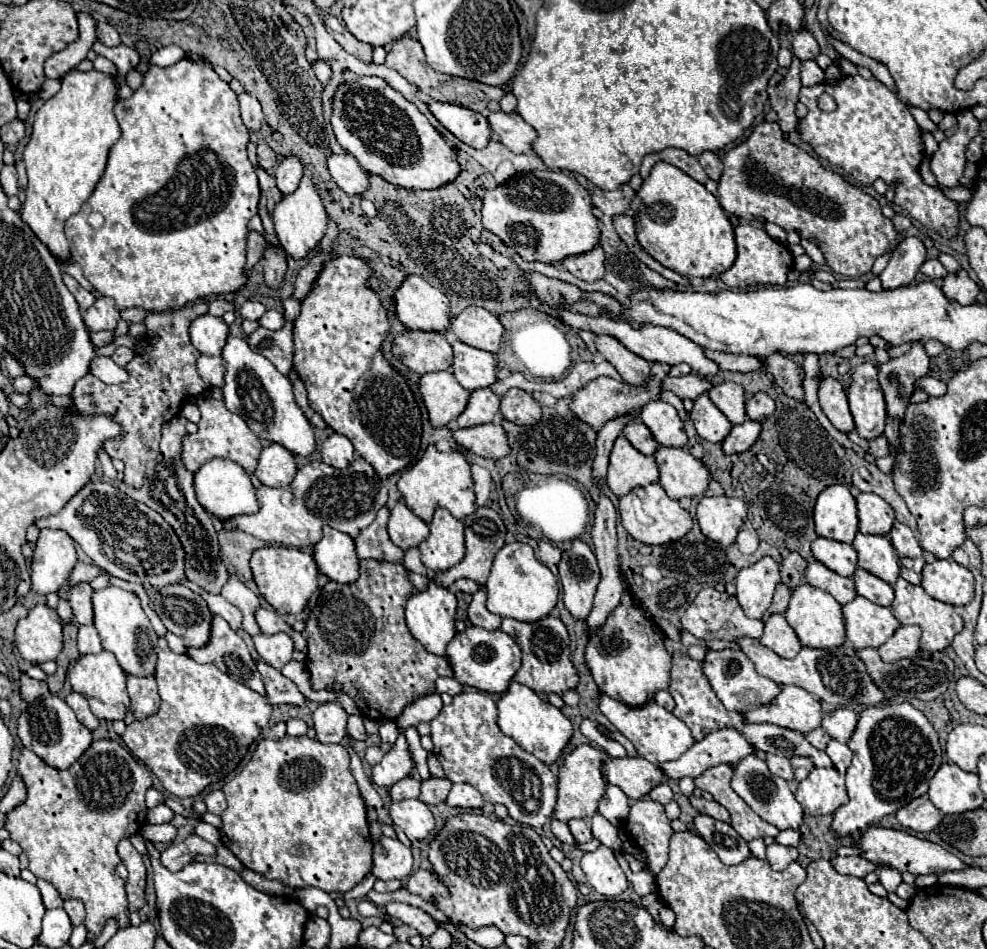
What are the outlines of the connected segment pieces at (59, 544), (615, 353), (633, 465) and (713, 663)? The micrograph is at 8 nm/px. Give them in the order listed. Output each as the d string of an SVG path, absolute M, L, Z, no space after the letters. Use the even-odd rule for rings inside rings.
M49 528L41 530L33 548L31 590L43 596L59 592L59 588L69 580L75 564L75 542L65 532Z
M597 336L595 346L607 358L607 362L613 364L613 368L621 374L621 378L627 384L643 386L647 382L651 364L647 364L647 360L639 360L639 356L635 356L633 352L623 348L623 344L619 344L619 340L615 340L611 336Z
M625 436L615 440L615 446L609 456L607 486L611 492L621 498L635 486L647 486L659 480L659 468L655 468L653 456L643 456L635 450Z
M707 650L705 660L703 660L703 672L713 688L713 692L717 694L717 698L723 702L723 706L727 710L735 710L735 712L749 712L755 710L759 706L769 704L779 692L779 684L775 684L773 680L757 674L755 666L751 664L751 660L739 650Z

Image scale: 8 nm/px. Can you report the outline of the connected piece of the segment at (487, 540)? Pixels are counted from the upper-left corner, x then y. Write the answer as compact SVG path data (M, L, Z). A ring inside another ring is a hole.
M477 508L473 514L465 516L463 518L463 524L465 524L465 544L467 544L467 554L465 554L465 560L455 564L453 568L437 574L433 578L433 582L437 586L443 586L443 588L449 588L455 580L459 578L471 578L473 582L477 582L479 586L483 586L487 582L487 576L489 576L489 570L491 570L491 564L493 564L493 558L497 554L499 548L503 548L505 544L505 526L503 526L503 520L499 518L499 514L491 508Z

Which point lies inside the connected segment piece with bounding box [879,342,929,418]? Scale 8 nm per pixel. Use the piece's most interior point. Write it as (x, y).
(896, 377)

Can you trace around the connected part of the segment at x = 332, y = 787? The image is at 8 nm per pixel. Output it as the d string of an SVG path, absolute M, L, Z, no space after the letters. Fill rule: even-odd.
M285 736L281 740L261 740L257 744L257 750L251 758L251 762L241 770L241 774L237 774L231 782L227 782L223 786L225 798L227 798L227 810L221 814L223 820L223 828L221 828L221 840L223 844L241 860L241 864L257 874L261 874L267 880L279 880L281 884L297 890L297 888L319 888L323 892L349 892L351 888L355 888L369 872L371 872L371 834L369 834L369 822L367 822L367 810L361 798L361 792L357 788L357 782L351 774L349 768L349 754L341 744L321 744L317 740L311 740L307 736Z

